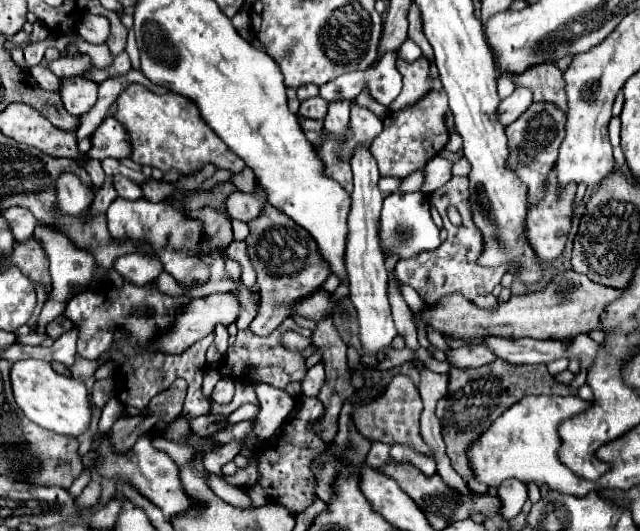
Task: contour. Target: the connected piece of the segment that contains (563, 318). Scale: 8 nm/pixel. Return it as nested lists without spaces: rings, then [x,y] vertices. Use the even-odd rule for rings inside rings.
[[[565,270],[551,278],[551,282],[531,294],[511,296],[507,302],[499,302],[497,308],[481,308],[467,300],[461,292],[445,294],[437,304],[429,304],[419,312],[413,312],[413,322],[423,322],[427,328],[435,328],[441,334],[459,340],[483,340],[487,336],[499,338],[557,338],[573,340],[579,334],[589,334],[593,330],[603,330],[601,314],[609,302],[623,296],[623,290],[601,286],[591,282],[585,274]]]

